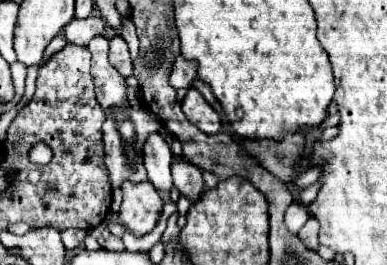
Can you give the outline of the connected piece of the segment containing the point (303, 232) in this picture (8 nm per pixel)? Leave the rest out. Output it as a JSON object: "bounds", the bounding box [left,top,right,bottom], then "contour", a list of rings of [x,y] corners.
{"bounds":[298,219,318,249],"contour":[[[308,219],[306,225],[300,229],[298,237],[304,241],[304,245],[308,245],[310,249],[318,249],[318,219]]]}

